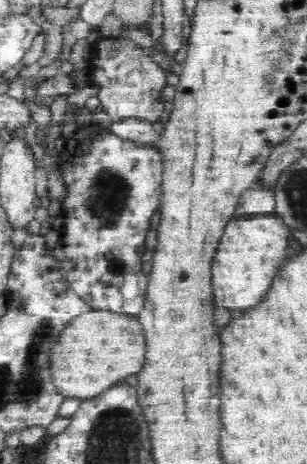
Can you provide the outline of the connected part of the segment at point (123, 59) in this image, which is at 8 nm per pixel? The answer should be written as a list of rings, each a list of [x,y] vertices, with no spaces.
[[[122,33],[116,43],[102,39],[91,48],[88,58],[91,80],[99,84],[97,97],[101,101],[99,110],[108,113],[112,122],[134,117],[151,124],[160,119],[164,109],[161,91],[166,87],[164,70],[152,60],[144,49]]]

